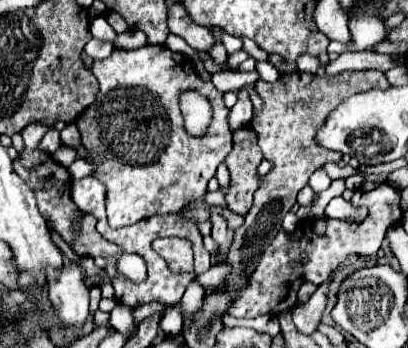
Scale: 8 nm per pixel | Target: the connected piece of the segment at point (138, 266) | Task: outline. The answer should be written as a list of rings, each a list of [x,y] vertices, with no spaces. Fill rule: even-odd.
[[[126,254],[120,258],[118,262],[118,272],[124,274],[126,278],[130,278],[132,282],[142,282],[146,280],[146,266],[144,260],[140,256],[134,254]]]

